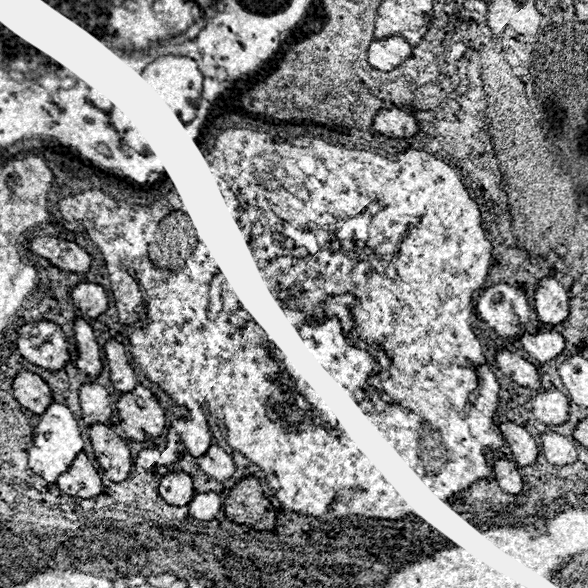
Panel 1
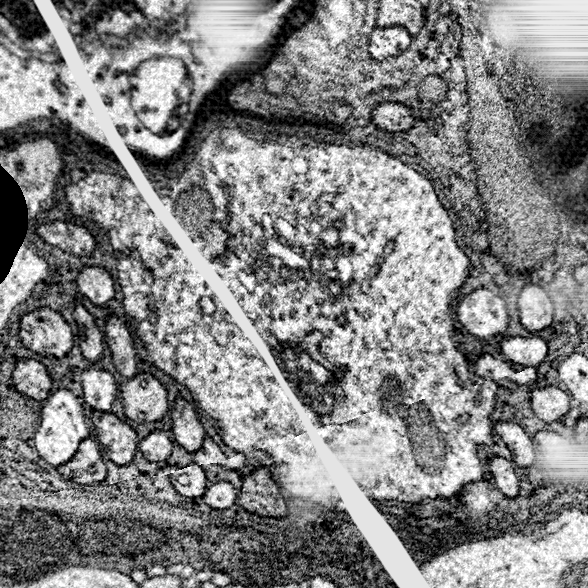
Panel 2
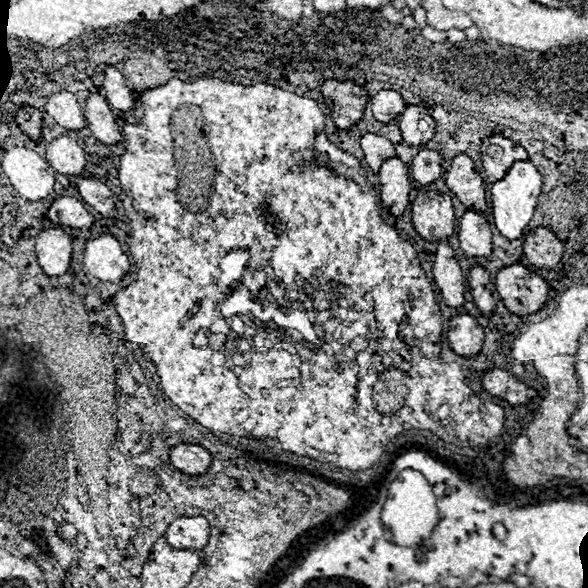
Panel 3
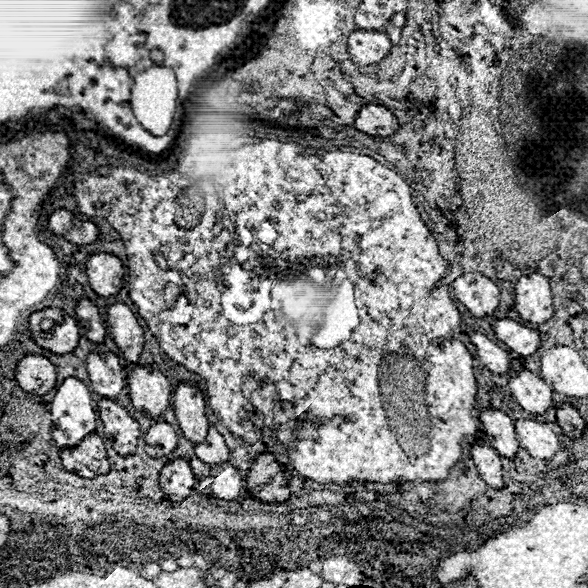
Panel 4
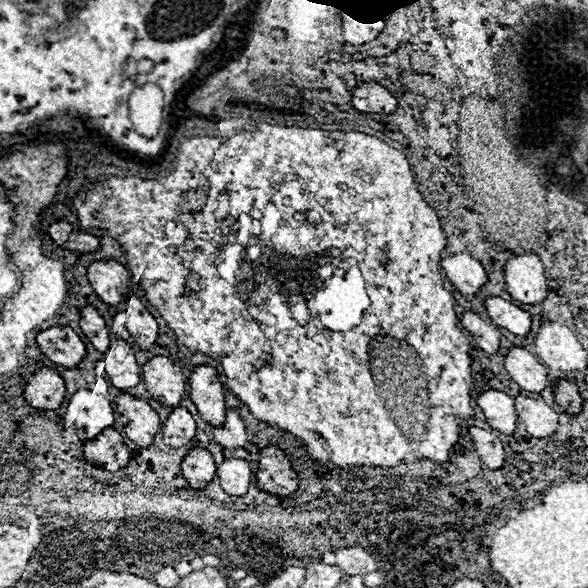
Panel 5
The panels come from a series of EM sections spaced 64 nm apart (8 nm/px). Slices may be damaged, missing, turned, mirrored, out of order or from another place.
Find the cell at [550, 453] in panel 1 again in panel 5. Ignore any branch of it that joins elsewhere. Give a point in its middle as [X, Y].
[542, 421]

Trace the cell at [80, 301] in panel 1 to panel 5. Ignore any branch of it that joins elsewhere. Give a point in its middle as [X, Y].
[111, 281]

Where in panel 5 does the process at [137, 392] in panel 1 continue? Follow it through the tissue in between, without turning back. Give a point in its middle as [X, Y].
[165, 380]

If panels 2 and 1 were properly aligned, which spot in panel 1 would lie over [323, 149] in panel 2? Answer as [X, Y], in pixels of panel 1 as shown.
[327, 149]

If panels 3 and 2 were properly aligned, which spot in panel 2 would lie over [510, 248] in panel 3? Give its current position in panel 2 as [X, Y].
[62, 372]

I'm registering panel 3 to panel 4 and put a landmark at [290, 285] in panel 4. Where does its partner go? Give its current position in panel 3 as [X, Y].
[279, 308]

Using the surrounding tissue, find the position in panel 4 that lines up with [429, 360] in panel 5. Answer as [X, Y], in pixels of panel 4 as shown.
[429, 370]

